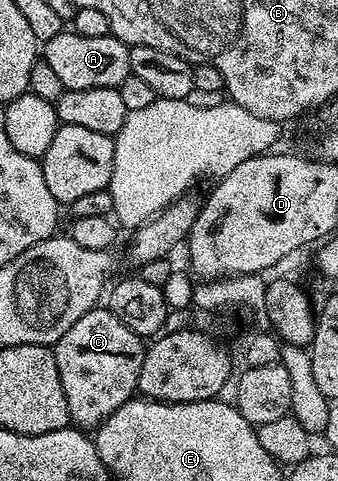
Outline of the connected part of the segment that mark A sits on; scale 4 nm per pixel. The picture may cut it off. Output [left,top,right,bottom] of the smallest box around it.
[41,28,131,90]

